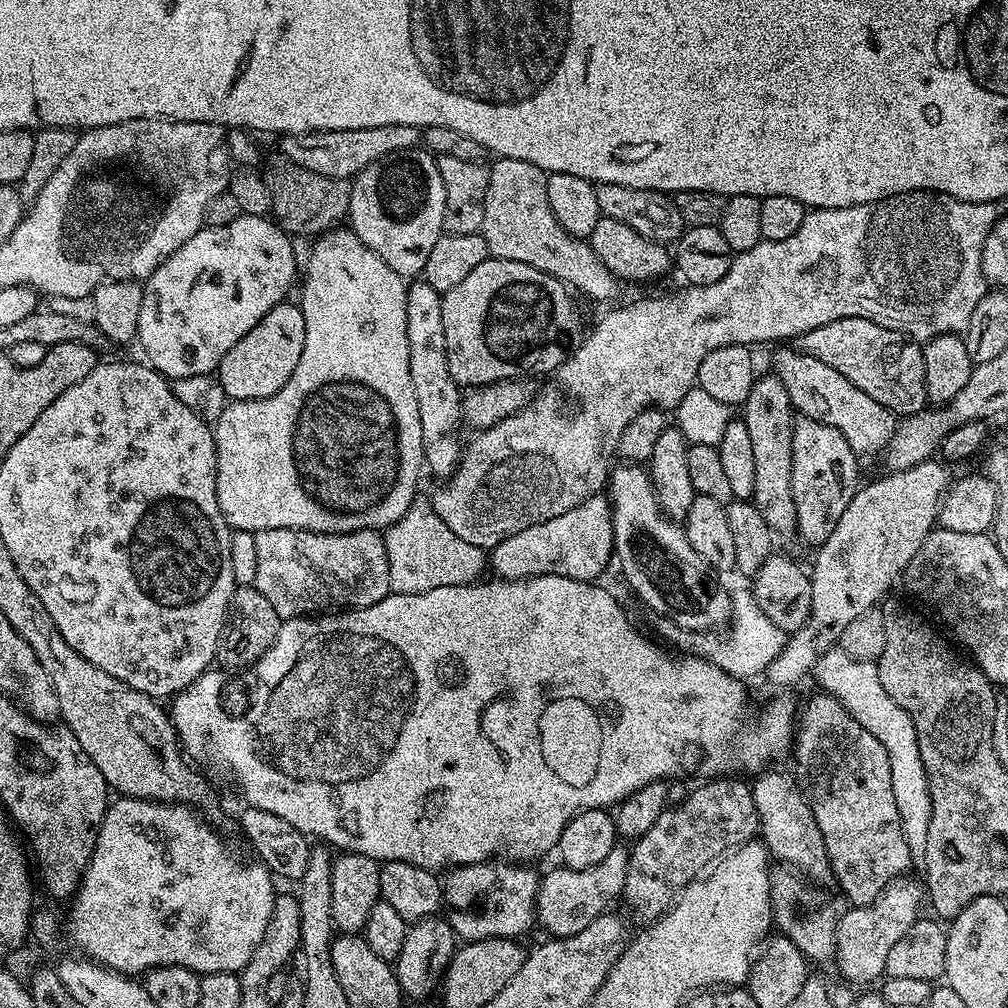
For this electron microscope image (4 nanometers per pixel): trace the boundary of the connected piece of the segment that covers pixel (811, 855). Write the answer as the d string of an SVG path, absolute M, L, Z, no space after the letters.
M761 771L753 779L757 780L751 781L750 784L754 794L754 806L758 806L759 835L762 837L764 847L775 859L777 856L780 862L787 862L812 884L831 885L834 877L830 858L826 854L826 842L822 842L822 830L818 830L818 822L814 822L814 814L800 792L800 785L796 783L795 775L791 771L772 771Z

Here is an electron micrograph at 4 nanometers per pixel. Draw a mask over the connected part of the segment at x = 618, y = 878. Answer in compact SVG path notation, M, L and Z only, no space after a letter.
M618 846L590 870L570 870L555 866L548 873L540 876L540 885L536 891L536 919L539 927L544 927L549 937L564 937L578 934L590 922L607 913L615 900L621 899L626 870L628 869L629 849Z

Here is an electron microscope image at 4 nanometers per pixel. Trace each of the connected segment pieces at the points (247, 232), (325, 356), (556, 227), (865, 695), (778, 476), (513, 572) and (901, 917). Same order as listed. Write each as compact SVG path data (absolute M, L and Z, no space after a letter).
M241 214L234 222L217 228L201 230L198 234L194 234L194 238L190 242L186 242L184 247L179 248L176 255L166 258L166 262L162 262L162 266L158 266L158 270L154 270L152 277L144 284L144 305L140 315L138 344L144 347L144 352L148 355L147 363L156 371L161 372L163 376L177 380L178 378L190 378L194 374L215 373L219 369L222 358L226 358L226 350L230 350L230 346L234 346L234 342L238 342L238 338L242 338L242 334L254 330L254 326L258 326L258 322L263 316L270 314L270 310L274 310L274 306L287 301L288 292L294 288L298 280L298 265L295 262L294 252L291 250L291 235L283 231L275 222L264 223L268 222L263 216Z
M337 226L320 233L312 240L312 249L308 263L302 268L302 287L300 288L301 300L299 302L302 314L306 318L306 346L302 346L302 358L298 358L298 366L294 366L294 374L290 374L290 382L278 390L278 394L270 394L270 398L261 400L233 400L222 410L222 414L216 419L214 435L216 438L216 493L218 494L218 506L226 518L228 527L238 532L261 532L262 530L274 530L275 528L293 528L294 530L306 530L307 532L321 532L322 534L346 534L354 530L370 528L373 530L387 530L391 524L398 522L406 510L410 510L412 501L418 496L416 487L420 484L420 471L425 471L424 443L422 442L422 418L418 414L418 398L414 398L414 382L410 382L410 342L406 342L406 287L405 277L400 276L374 250L370 250L356 237L355 232L348 226Z
M501 156L493 161L488 168L486 202L479 231L488 247L489 257L526 262L526 266L534 266L534 270L550 274L569 289L580 291L592 300L610 299L618 287L616 277L606 270L587 239L570 235L558 218L554 218L554 210L550 210L546 173L518 158Z
M840 647L827 648L816 660L811 675L821 684L823 691L836 696L842 706L859 724L882 746L886 746L886 754L890 758L890 778L894 782L894 802L898 802L898 818L902 822L902 834L906 837L906 846L910 846L910 854L914 858L922 858L926 854L926 833L930 831L930 814L932 813L932 795L926 782L926 770L922 766L922 754L918 754L918 734L910 714L886 694L882 682L878 678L875 663L870 660L859 660L846 654Z
M774 374L761 375L752 386L748 401L742 406L744 425L750 430L754 450L754 494L751 501L766 518L773 533L796 532L796 511L792 493L792 439L794 438L794 409L786 386Z
M597 494L566 510L566 514L558 514L558 518L538 522L538 526L526 526L526 530L518 530L518 534L510 534L510 538L498 542L490 550L490 568L501 580L561 576L596 582L607 570L608 563L613 563L615 546L611 499Z
M901 878L893 882L890 887L883 892L873 904L866 906L852 906L847 910L848 913L841 915L837 922L836 932L836 952L834 964L841 972L845 981L851 982L853 985L864 984L860 986L868 986L871 980L879 981L885 975L884 967L886 966L886 957L890 954L898 938L902 938L902 934L906 934L906 930L910 930L910 926L914 926L914 922L921 915L920 912L920 896L922 900L922 888L919 883L908 880L909 878Z

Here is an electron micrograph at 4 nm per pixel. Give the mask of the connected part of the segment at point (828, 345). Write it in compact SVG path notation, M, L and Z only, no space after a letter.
M838 318L799 336L798 347L818 358L818 362L826 362L826 366L838 370L842 378L850 378L862 394L870 394L874 402L886 406L897 417L913 416L929 407L924 349L900 332L866 318Z

